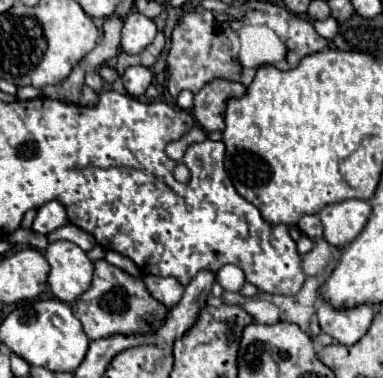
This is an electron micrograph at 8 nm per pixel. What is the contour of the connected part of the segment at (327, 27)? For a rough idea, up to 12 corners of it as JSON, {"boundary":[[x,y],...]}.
{"boundary":[[335,19],[315,21],[315,29],[321,37],[335,37]]}

